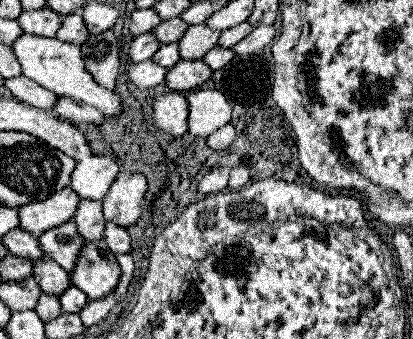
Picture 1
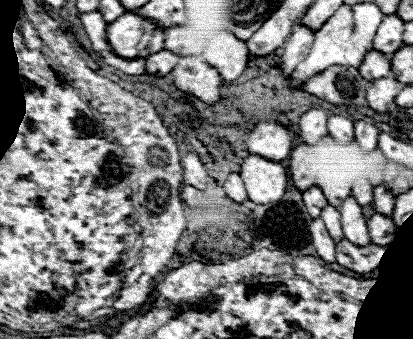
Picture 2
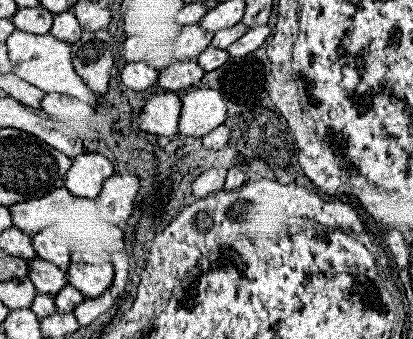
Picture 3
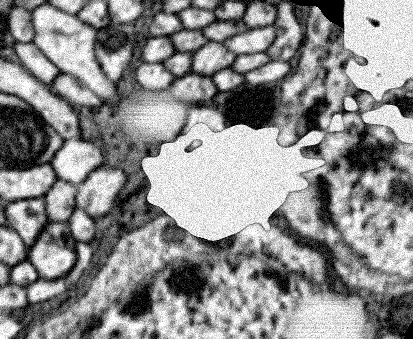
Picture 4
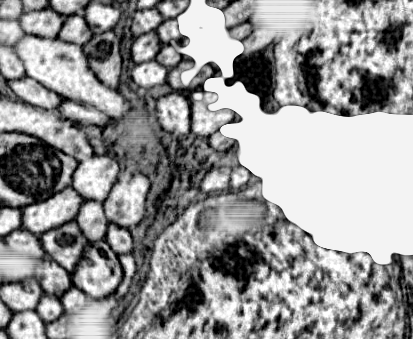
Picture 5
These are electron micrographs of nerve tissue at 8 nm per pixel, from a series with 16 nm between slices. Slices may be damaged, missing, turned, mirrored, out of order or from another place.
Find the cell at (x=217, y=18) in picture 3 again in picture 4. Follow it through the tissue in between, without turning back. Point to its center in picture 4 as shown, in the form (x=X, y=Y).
(x=253, y=41)

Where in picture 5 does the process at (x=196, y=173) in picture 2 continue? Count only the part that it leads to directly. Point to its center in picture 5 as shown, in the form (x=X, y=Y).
(x=217, y=181)

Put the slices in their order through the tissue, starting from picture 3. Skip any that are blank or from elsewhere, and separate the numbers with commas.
3, 2, 4, 1, 5

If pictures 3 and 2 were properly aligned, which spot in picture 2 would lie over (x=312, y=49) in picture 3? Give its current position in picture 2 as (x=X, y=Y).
(x=301, y=299)

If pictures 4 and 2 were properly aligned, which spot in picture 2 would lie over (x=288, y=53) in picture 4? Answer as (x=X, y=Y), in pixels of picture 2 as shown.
(x=343, y=262)

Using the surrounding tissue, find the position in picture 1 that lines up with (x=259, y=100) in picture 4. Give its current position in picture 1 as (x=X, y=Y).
(x=252, y=69)

